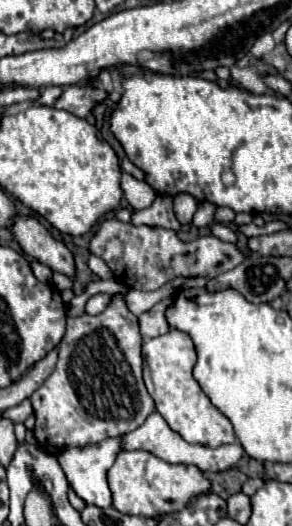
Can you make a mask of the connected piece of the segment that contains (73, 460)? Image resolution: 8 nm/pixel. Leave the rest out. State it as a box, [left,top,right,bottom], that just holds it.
[57,437,123,507]

